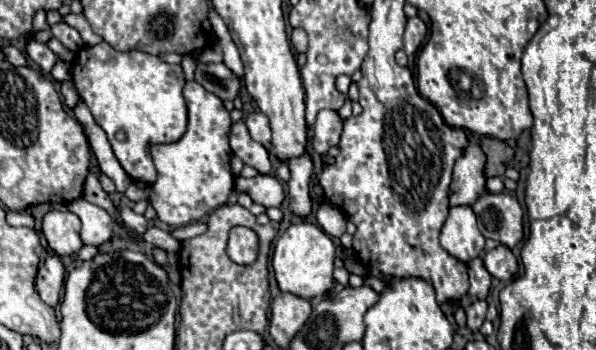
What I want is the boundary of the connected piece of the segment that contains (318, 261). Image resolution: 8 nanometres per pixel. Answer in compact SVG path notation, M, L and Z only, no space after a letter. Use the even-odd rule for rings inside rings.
M296 222L278 238L274 246L274 274L282 292L294 292L296 296L324 296L332 288L332 270L334 270L334 252L336 246L330 236L312 222Z

